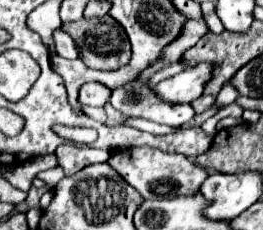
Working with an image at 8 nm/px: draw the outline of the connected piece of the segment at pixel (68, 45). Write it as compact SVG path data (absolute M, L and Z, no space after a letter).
M57 27L53 37L55 37L55 45L57 45L57 55L61 55L65 59L77 59L79 57L75 41L69 37L69 33L63 31L63 27Z

